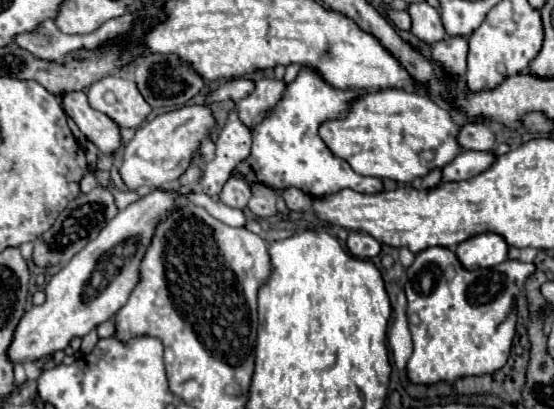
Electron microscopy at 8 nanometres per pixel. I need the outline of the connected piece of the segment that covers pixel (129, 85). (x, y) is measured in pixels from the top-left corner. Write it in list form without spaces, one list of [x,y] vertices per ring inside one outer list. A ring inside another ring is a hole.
[[[108,75],[90,85],[88,101],[120,127],[138,127],[150,113],[150,105],[146,105],[134,81],[122,75]]]

